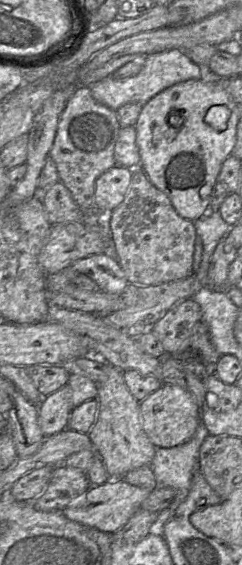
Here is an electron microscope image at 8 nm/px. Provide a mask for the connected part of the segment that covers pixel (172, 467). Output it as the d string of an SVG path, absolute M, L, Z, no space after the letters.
M200 422L194 436L187 442L169 448L156 448L154 458L148 465L155 476L156 488L171 487L176 491L176 496L169 507L157 513L150 534L163 536L165 524L187 497L194 470L197 469L200 447L208 435Z

